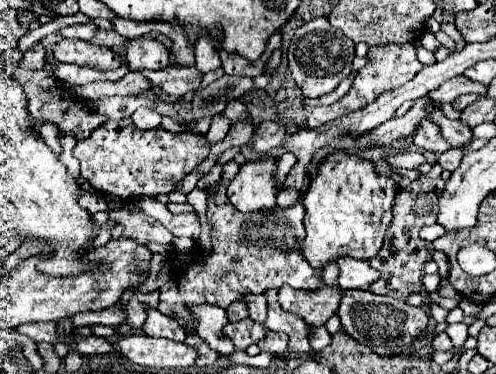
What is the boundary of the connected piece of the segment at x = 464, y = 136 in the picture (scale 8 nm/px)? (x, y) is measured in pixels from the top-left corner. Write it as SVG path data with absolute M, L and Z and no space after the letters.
M440 108L432 112L430 120L432 120L434 124L438 124L438 126L440 126L440 132L442 132L444 140L446 140L452 148L462 148L464 144L472 142L472 138L474 138L470 128L462 126L458 120L448 120L448 118L440 112Z

